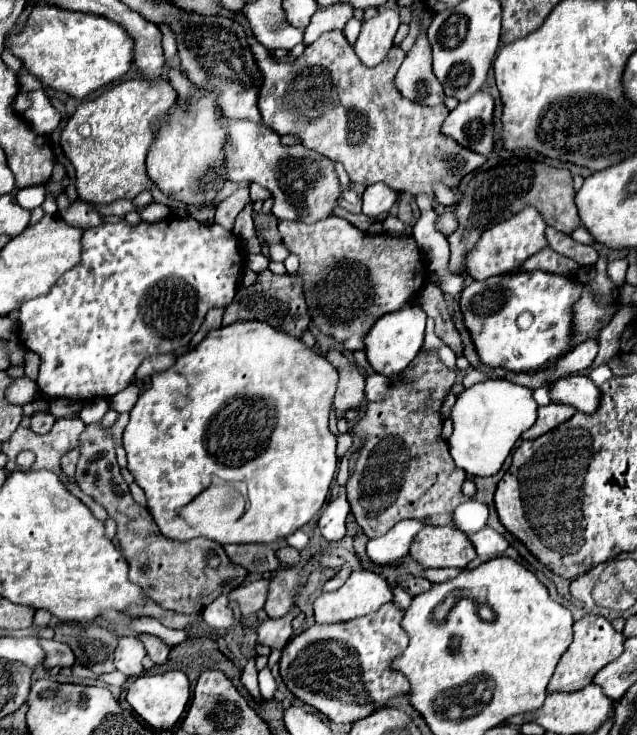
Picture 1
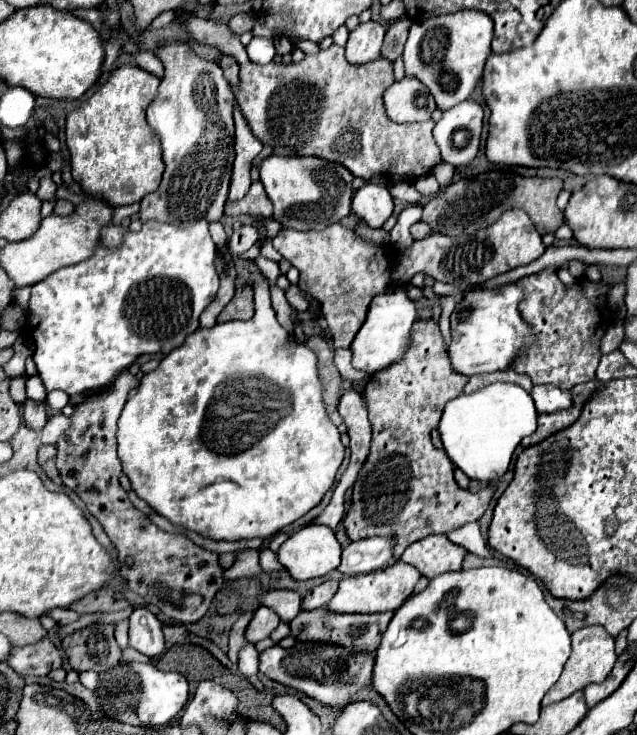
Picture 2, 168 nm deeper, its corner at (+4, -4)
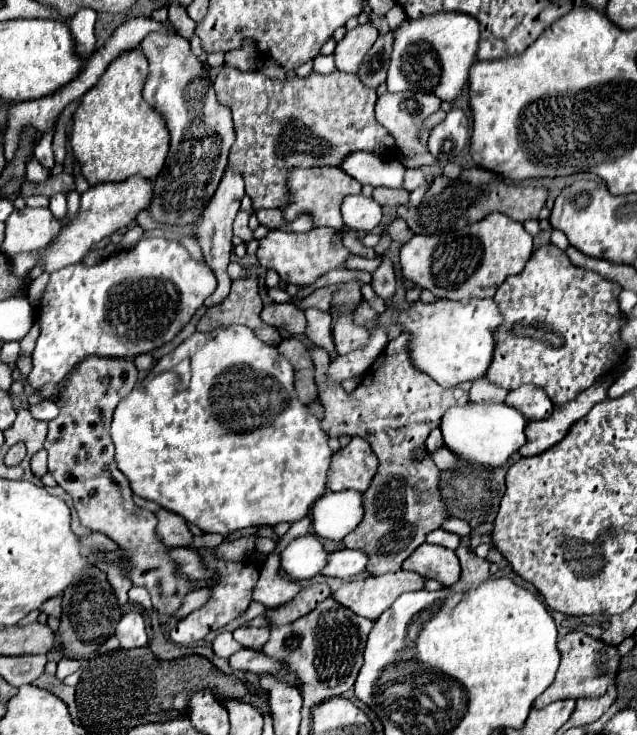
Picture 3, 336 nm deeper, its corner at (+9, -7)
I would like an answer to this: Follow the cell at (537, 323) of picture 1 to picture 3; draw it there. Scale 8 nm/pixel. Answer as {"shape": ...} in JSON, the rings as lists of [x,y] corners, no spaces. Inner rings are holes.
{"shape":[[[493,297],[471,299],[467,303],[449,299],[439,299],[437,303],[417,301],[409,309],[401,311],[395,319],[403,325],[403,331],[413,335],[409,349],[415,367],[427,373],[439,385],[455,387],[487,373],[495,349],[493,333],[501,325],[499,305]]]}

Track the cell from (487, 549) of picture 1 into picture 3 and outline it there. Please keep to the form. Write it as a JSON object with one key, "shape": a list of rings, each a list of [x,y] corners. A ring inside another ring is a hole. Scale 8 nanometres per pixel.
{"shape":[[[435,529],[427,535],[427,543],[435,543],[435,545],[441,545],[441,547],[447,547],[451,551],[455,551],[459,545],[461,545],[461,537],[457,533],[449,533],[445,529]]]}

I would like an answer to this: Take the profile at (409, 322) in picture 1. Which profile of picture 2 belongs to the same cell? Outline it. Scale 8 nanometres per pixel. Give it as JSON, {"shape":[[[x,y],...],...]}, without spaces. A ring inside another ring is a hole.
{"shape":[[[390,286],[372,298],[366,322],[358,330],[350,350],[352,350],[352,366],[366,374],[374,374],[392,362],[396,362],[410,342],[410,328],[416,322],[416,308],[414,302],[408,300],[406,290],[400,286]]]}

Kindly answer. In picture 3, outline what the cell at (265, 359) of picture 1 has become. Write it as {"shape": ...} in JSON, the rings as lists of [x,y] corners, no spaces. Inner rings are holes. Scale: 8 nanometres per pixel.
{"shape":[[[243,325],[219,327],[209,333],[195,331],[175,347],[175,351],[157,361],[155,367],[175,367],[185,357],[191,359],[191,381],[185,389],[180,375],[164,372],[145,382],[144,393],[143,385],[137,385],[115,409],[111,423],[115,461],[119,471],[131,481],[133,493],[181,515],[203,533],[231,535],[241,529],[275,527],[307,517],[313,503],[327,493],[327,473],[333,451],[327,445],[329,437],[321,429],[321,421],[297,397],[291,361],[283,357],[275,345],[267,345]],[[211,483],[243,485],[245,511],[181,511],[177,507],[183,499],[181,495]]]}

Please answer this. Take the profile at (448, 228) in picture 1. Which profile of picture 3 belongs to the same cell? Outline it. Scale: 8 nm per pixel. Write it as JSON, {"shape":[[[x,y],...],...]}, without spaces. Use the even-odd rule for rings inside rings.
{"shape":[[[395,219],[389,227],[387,227],[389,235],[393,241],[399,241],[399,243],[407,243],[411,237],[413,237],[413,231],[409,229],[409,225],[405,225],[403,219]]]}

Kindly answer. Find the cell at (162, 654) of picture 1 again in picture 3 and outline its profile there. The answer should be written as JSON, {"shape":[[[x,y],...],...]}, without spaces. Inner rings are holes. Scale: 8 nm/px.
{"shape":[[[129,611],[121,617],[115,635],[117,635],[121,647],[125,647],[125,649],[145,647],[147,641],[149,641],[145,621],[143,621],[141,613],[137,613],[137,611]]]}

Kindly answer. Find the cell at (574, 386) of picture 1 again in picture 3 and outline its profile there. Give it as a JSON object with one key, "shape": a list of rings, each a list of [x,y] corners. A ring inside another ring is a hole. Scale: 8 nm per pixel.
{"shape":[[[525,385],[521,389],[509,391],[505,403],[521,409],[525,419],[529,419],[529,421],[545,419],[553,411],[553,403],[549,401],[547,393],[541,387],[535,387],[535,385]]]}

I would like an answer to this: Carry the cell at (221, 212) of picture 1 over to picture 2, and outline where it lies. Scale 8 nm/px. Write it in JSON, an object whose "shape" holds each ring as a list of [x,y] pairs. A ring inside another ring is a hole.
{"shape":[[[256,180],[248,194],[238,202],[238,204],[226,204],[226,216],[238,216],[238,214],[260,214],[262,218],[272,216],[272,202],[264,194],[264,186],[260,180]],[[266,204],[266,210],[264,210]]]}

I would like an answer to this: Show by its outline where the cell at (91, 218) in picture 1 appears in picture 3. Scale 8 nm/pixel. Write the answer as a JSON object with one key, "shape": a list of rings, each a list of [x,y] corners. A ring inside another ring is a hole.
{"shape":[[[63,193],[53,195],[53,197],[51,197],[51,205],[49,205],[49,209],[51,209],[53,217],[57,217],[59,221],[65,219],[65,217],[67,217],[67,199],[65,199],[65,195],[63,195]]]}

